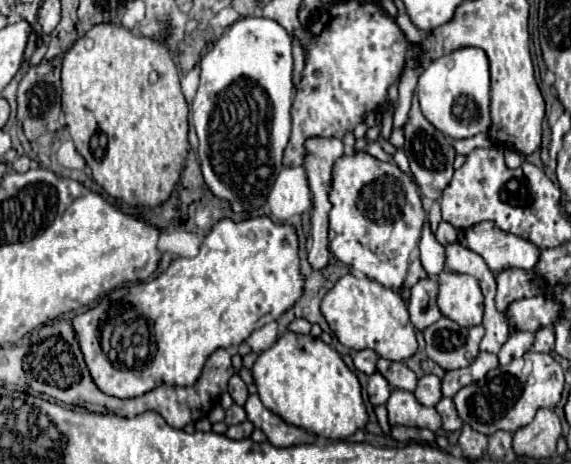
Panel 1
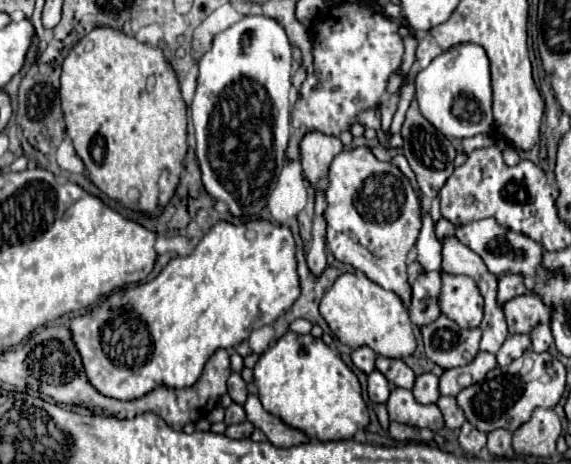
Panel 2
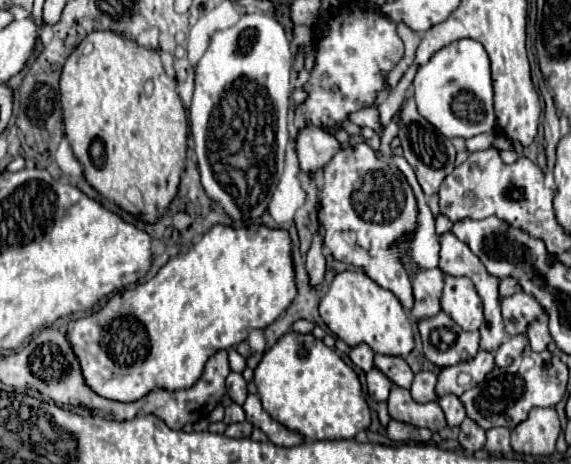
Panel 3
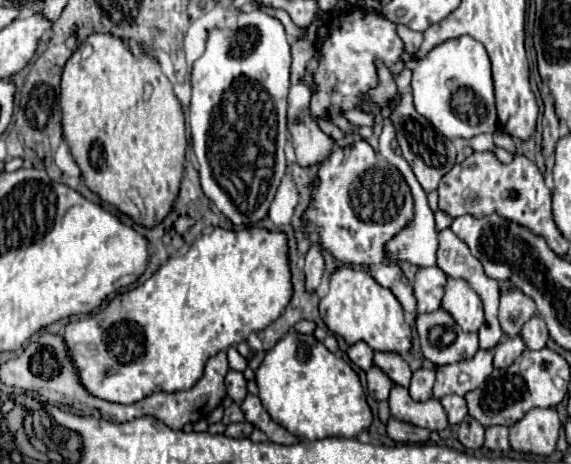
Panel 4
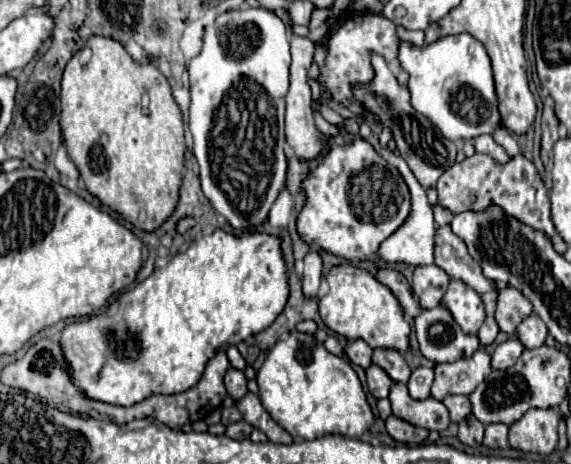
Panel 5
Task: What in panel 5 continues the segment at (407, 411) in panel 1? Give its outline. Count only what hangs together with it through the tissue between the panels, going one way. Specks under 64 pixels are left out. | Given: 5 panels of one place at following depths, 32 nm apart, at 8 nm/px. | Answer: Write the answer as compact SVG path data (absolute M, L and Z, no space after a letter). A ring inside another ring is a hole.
M396 382L390 388L390 402L392 402L392 414L414 426L422 426L426 430L440 432L440 430L446 430L450 424L448 410L442 402L438 402L434 398L412 400L406 384Z

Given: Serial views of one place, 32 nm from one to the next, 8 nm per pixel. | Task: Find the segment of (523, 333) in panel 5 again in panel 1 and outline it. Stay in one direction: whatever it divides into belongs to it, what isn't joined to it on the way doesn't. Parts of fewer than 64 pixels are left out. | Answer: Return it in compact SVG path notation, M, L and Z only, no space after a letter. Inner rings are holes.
M548 326L548 328L538 328L534 332L534 346L532 350L534 352L550 352L554 346L554 330Z

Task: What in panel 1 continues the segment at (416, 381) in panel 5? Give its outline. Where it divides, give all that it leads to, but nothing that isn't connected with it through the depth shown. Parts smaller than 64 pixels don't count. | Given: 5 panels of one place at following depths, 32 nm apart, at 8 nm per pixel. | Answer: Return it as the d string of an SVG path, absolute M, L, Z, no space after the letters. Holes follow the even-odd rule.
M426 374L426 376L418 378L418 386L414 390L414 396L424 406L436 406L438 400L442 398L440 378L434 376L434 374Z

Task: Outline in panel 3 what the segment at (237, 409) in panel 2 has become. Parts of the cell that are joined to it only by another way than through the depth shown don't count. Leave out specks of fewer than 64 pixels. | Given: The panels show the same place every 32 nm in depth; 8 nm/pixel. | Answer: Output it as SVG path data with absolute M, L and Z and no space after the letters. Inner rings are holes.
M232 402L232 404L226 408L224 424L234 424L234 422L244 422L244 410L242 410L242 406L238 406L238 404Z

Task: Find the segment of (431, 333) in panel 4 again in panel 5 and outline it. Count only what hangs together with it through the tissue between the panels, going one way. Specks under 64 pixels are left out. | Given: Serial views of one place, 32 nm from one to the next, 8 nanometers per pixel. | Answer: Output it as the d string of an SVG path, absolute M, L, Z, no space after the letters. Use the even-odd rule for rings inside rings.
M442 302L432 310L424 310L416 318L414 326L416 326L416 338L418 338L418 344L420 344L420 352L422 352L424 358L428 358L432 362L454 362L454 360L458 360L462 356L472 356L480 346L478 336L464 334L460 330L460 326L454 322L448 308L444 308Z

